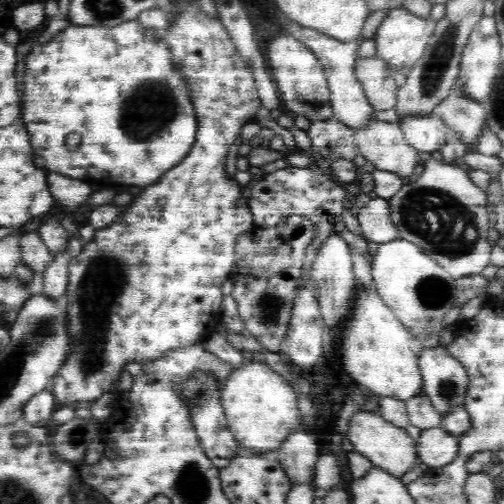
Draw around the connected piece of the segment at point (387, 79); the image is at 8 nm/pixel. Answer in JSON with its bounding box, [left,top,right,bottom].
[354,55,399,112]

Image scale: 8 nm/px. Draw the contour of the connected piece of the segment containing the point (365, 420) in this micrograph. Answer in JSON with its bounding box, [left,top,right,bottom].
[348,409,419,478]

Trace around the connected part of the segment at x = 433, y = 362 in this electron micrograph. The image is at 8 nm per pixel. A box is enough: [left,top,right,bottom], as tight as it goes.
[418,346,468,414]

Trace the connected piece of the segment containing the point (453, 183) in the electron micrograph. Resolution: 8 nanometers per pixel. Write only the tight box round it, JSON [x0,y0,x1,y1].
[387,159,493,279]

